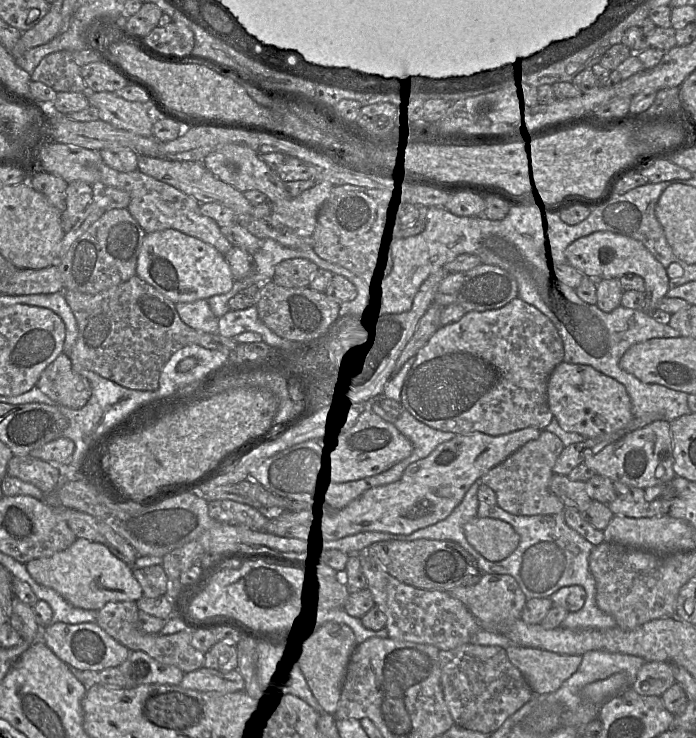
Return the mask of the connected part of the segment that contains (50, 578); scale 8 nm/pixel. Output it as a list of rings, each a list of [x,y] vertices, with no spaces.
[[[77,538],[63,551],[30,560],[25,565],[37,583],[55,590],[76,608],[99,611],[108,602],[137,602],[143,597],[131,568],[116,558],[106,546],[83,538]]]

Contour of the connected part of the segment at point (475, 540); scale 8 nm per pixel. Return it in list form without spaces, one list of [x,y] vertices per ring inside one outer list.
[[[476,516],[465,525],[469,542],[488,561],[509,557],[520,543],[520,535],[507,522]]]

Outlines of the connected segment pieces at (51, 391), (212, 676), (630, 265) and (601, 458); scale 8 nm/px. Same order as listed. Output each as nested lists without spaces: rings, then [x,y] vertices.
[[[61,353],[42,372],[37,387],[49,398],[71,409],[80,409],[89,401],[90,382],[73,369],[70,358]]]
[[[202,667],[198,670],[184,673],[179,685],[183,688],[200,692],[236,692],[244,689],[244,679],[237,669],[220,672]]]
[[[607,231],[594,232],[575,240],[569,247],[567,261],[589,278],[599,280],[619,279],[625,274],[636,274],[645,281],[645,301],[642,310],[652,314],[658,302],[669,290],[667,270],[638,240]]]
[[[661,420],[624,434],[597,453],[587,456],[583,463],[597,475],[605,476],[612,482],[646,489],[671,481],[676,476],[673,462],[670,423]]]

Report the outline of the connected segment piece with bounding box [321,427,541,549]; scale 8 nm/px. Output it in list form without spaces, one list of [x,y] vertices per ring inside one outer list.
[[[526,427],[508,434],[491,436],[481,432],[457,434],[453,439],[440,444],[429,456],[411,464],[396,482],[368,490],[361,497],[342,508],[342,522],[323,540],[328,547],[335,546],[337,541],[364,532],[387,532],[399,535],[409,535],[413,532],[435,525],[449,517],[466,499],[474,482],[490,469],[506,460],[527,442],[537,439],[541,430]]]

